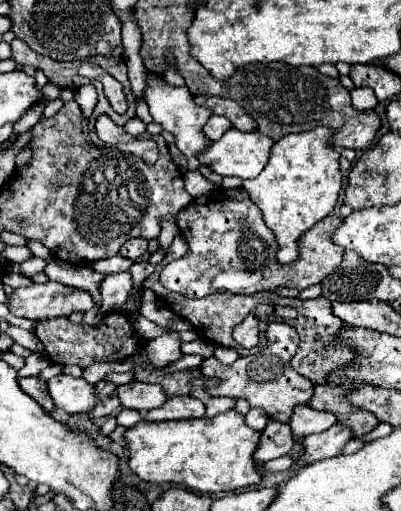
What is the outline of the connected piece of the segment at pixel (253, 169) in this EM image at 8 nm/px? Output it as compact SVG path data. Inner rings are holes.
M227 130L223 138L213 142L199 158L201 164L209 166L213 172L221 176L237 176L237 178L255 178L269 158L269 150L273 140L265 134L257 132L241 132Z

